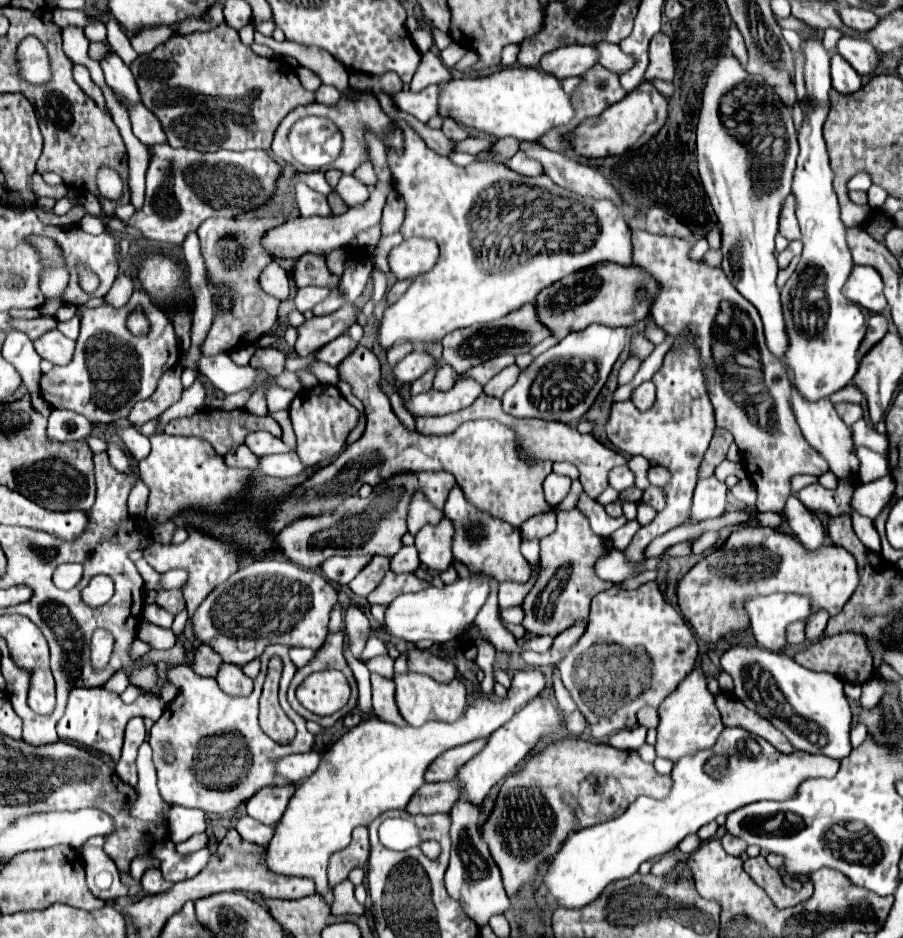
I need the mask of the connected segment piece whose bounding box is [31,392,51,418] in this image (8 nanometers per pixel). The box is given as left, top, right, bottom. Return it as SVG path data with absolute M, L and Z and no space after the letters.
M37 392L37 394L31 394L31 406L33 406L41 416L49 418L49 414L51 414L51 406L41 398L39 392Z

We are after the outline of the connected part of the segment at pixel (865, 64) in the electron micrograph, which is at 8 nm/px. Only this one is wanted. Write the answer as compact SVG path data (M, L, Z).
M843 36L837 44L837 52L861 74L871 74L875 72L875 68L881 62L881 56L875 52L875 48L861 38L853 38L853 36Z

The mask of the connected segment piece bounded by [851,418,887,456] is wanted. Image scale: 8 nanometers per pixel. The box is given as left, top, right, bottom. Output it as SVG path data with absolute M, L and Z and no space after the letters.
M861 418L857 420L853 426L853 440L855 440L855 446L867 446L867 448L873 448L885 456L887 454L887 436L885 434L879 434L875 428L867 426L867 422Z

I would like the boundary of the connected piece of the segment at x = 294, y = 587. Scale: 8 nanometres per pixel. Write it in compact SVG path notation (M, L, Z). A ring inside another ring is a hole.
M255 560L249 566L241 566L205 598L193 616L195 636L201 638L201 642L211 644L229 664L249 664L261 656L267 644L291 644L319 650L325 642L329 614L337 604L337 590L319 572L311 572L299 564L283 560L275 562L271 568L267 578L267 560Z

